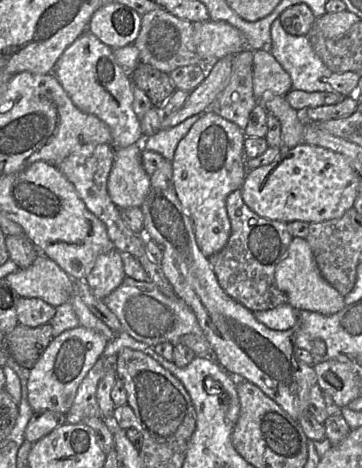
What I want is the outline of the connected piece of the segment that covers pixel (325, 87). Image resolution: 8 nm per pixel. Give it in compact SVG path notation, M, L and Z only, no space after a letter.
M279 19L271 25L270 53L290 75L292 89L305 92L334 91L328 83L332 71L314 52L308 38L287 33Z

